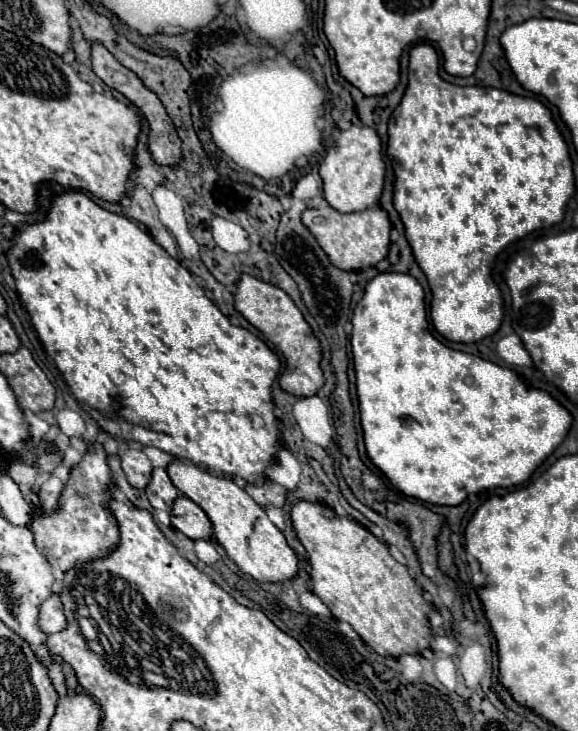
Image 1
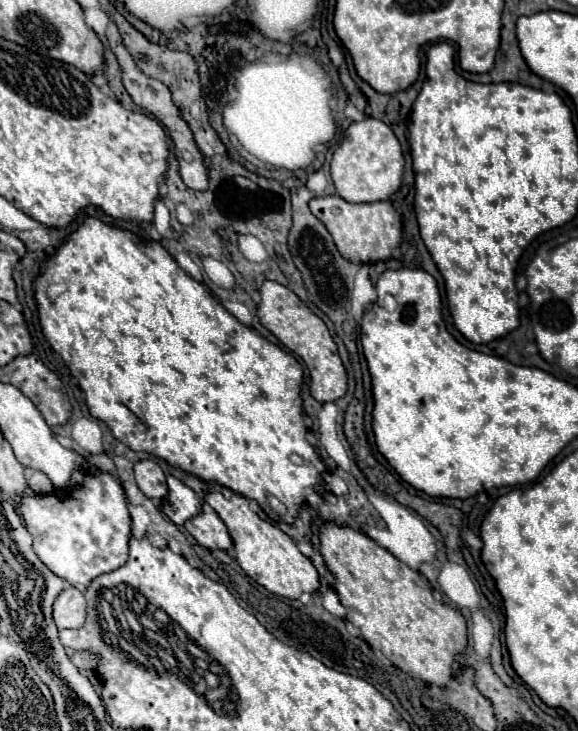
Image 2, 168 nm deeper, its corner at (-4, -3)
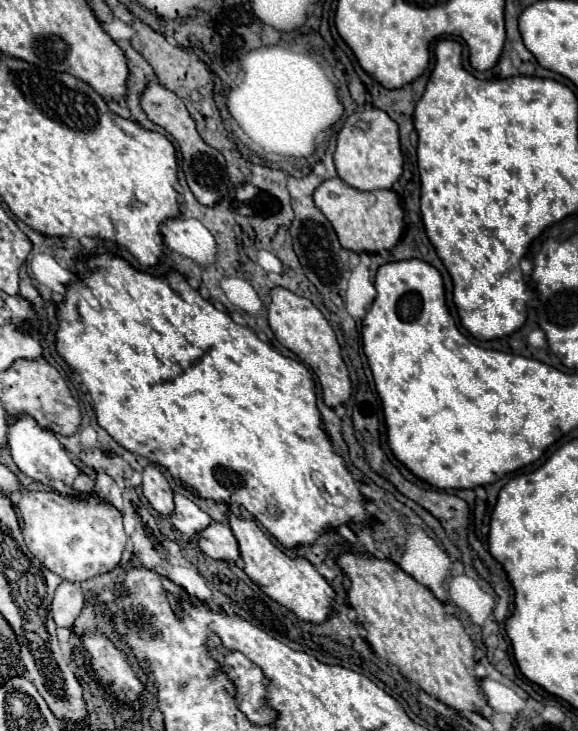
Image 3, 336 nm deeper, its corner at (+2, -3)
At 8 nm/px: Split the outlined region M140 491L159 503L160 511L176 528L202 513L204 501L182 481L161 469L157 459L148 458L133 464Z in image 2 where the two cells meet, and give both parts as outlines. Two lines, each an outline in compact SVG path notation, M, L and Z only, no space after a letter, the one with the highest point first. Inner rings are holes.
M148 458L133 464L134 476L140 491L153 501L163 502L167 497L167 475L157 459Z
M167 475L168 494L159 503L160 511L176 528L202 513L204 501L176 477Z

